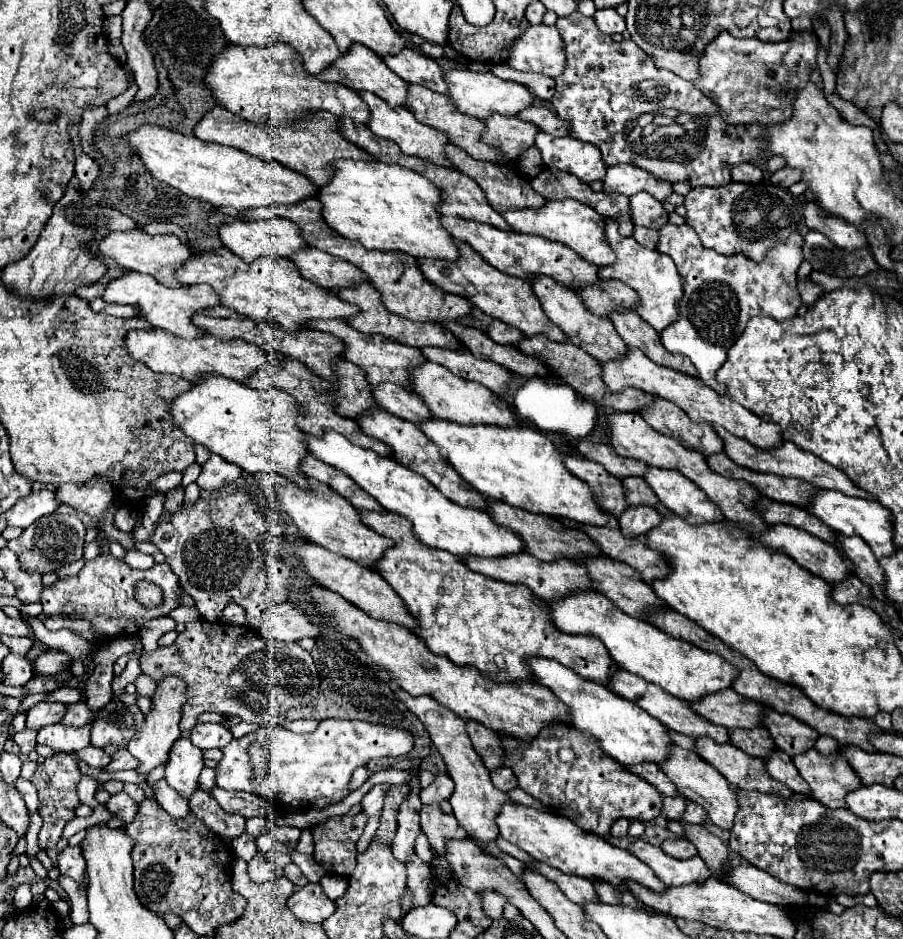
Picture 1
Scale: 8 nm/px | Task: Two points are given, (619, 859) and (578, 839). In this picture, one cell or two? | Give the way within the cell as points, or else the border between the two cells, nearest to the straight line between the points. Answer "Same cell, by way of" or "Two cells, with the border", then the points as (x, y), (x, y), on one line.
Same cell, by way of (597, 852)

